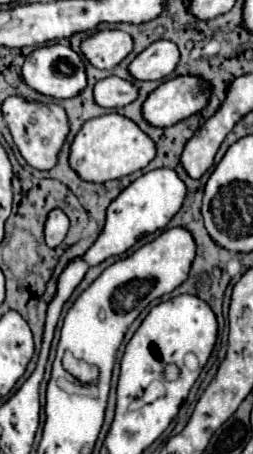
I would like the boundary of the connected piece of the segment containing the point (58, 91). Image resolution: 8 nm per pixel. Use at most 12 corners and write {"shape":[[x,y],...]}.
{"shape":[[58,43],[32,51],[24,81],[56,99],[86,89],[86,59]]}

